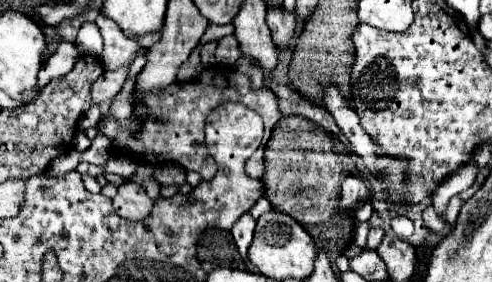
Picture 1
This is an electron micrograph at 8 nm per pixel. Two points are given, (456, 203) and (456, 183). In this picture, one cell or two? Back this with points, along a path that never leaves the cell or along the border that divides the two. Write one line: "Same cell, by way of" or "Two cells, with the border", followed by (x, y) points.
Two cells, with the border (449, 226), (448, 221), (446, 221), (446, 218), (444, 217), (444, 213), (446, 212), (448, 203), (454, 198), (454, 195), (460, 194)

